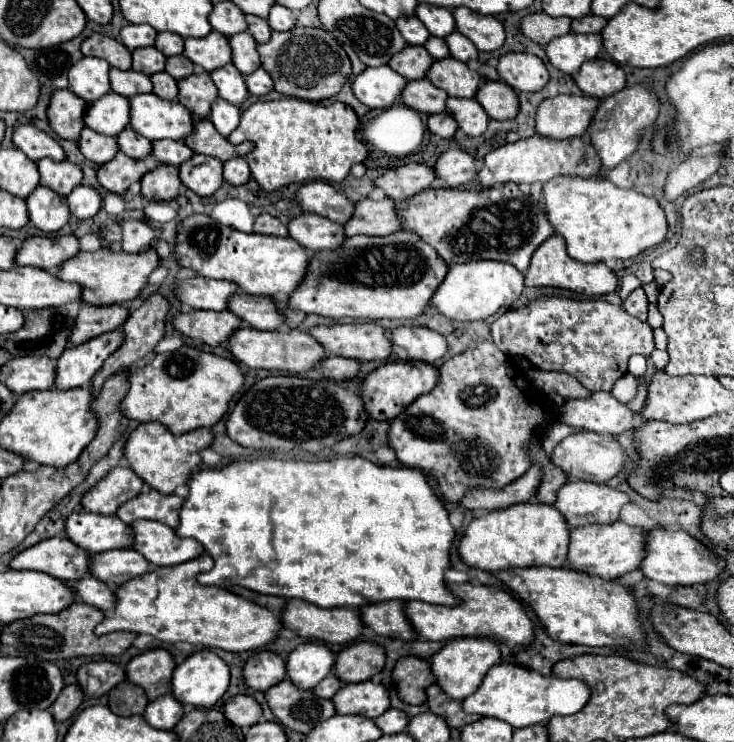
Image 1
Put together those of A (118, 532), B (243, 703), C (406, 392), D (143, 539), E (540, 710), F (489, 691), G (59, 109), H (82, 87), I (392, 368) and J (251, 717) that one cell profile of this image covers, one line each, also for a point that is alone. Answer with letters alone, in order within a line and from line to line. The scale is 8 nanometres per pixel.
A
B J
C I
D
E F
G
H

